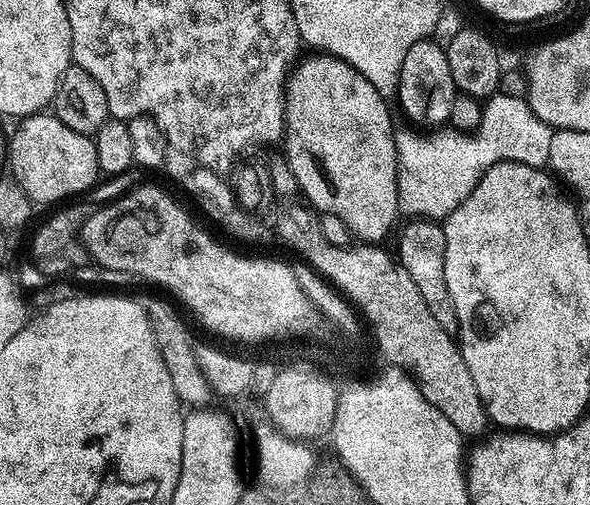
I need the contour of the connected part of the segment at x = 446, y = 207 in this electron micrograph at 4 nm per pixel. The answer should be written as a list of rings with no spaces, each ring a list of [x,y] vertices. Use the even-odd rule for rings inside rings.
[[[497,94],[481,109],[481,125],[475,134],[449,134],[453,136],[397,136],[397,159],[409,164],[409,208],[417,218],[444,221],[457,207],[472,197],[477,183],[493,164],[514,160],[532,168],[544,169],[549,163],[551,138],[554,129],[544,124],[531,110],[528,99],[511,98]]]

